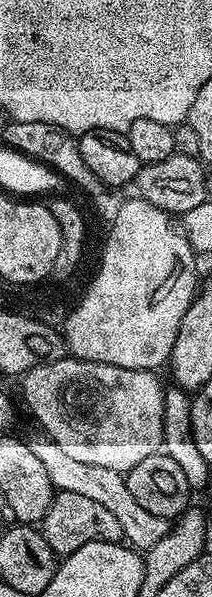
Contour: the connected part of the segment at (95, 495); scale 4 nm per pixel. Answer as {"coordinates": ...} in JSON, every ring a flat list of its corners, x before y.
{"coordinates":[[39,437,35,443,31,442,29,449,40,461,40,465,44,465,44,473,48,473,48,481,52,481,55,492,81,493,83,497,89,497,91,501,104,505,104,509,108,509,108,513,112,513,112,517,120,521,122,539,139,552,145,553,171,531,171,520,156,517,156,513,148,513,148,509,142,508,132,498,123,472,103,469,100,465,84,465,84,461,75,461,68,457,68,453,64,453,64,449,60,449,60,445,45,437]]}

